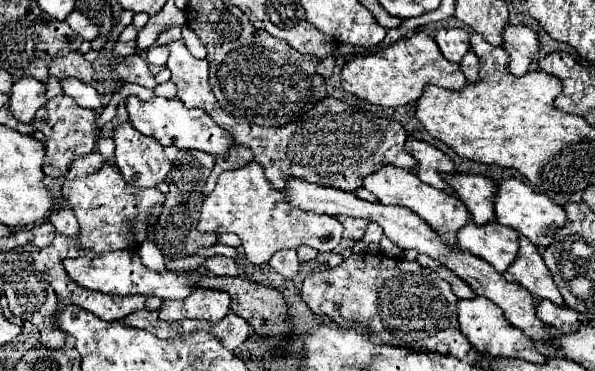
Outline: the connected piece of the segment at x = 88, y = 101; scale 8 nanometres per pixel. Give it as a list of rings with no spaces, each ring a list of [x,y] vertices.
[[[60,76],[60,84],[64,88],[64,94],[74,98],[80,106],[92,108],[96,112],[102,110],[102,106],[100,106],[102,96],[90,84],[84,84],[84,82],[76,80],[76,78],[66,78],[66,76]]]

